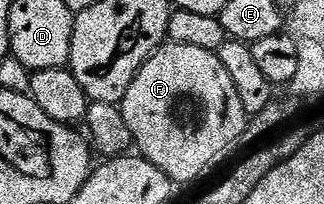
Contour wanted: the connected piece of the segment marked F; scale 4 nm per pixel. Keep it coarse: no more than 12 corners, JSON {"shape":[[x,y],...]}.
{"shape":[[166,41],[119,105],[140,157],[203,177],[246,130],[214,51]]}

